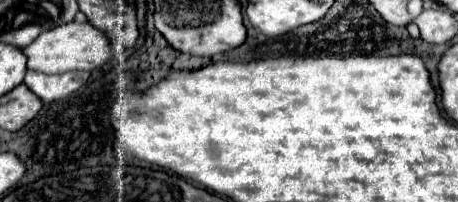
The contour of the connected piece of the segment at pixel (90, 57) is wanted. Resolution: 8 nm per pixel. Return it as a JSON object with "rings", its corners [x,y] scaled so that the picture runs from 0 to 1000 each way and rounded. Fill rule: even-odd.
{"rings":[[[146,114],[103,163],[90,163],[68,223],[50,243],[59,282],[59,342],[90,351],[90,361],[142,361],[142,351],[203,351],[238,302],[242,223],[234,183],[194,114]]]}

